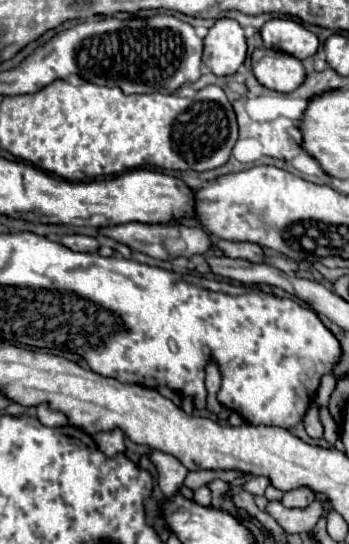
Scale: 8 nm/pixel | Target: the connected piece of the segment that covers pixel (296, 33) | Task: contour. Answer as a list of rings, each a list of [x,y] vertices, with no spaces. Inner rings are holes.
[[[282,17],[268,19],[262,25],[260,35],[268,49],[284,51],[300,61],[312,57],[318,49],[318,37],[294,19],[282,19]]]

